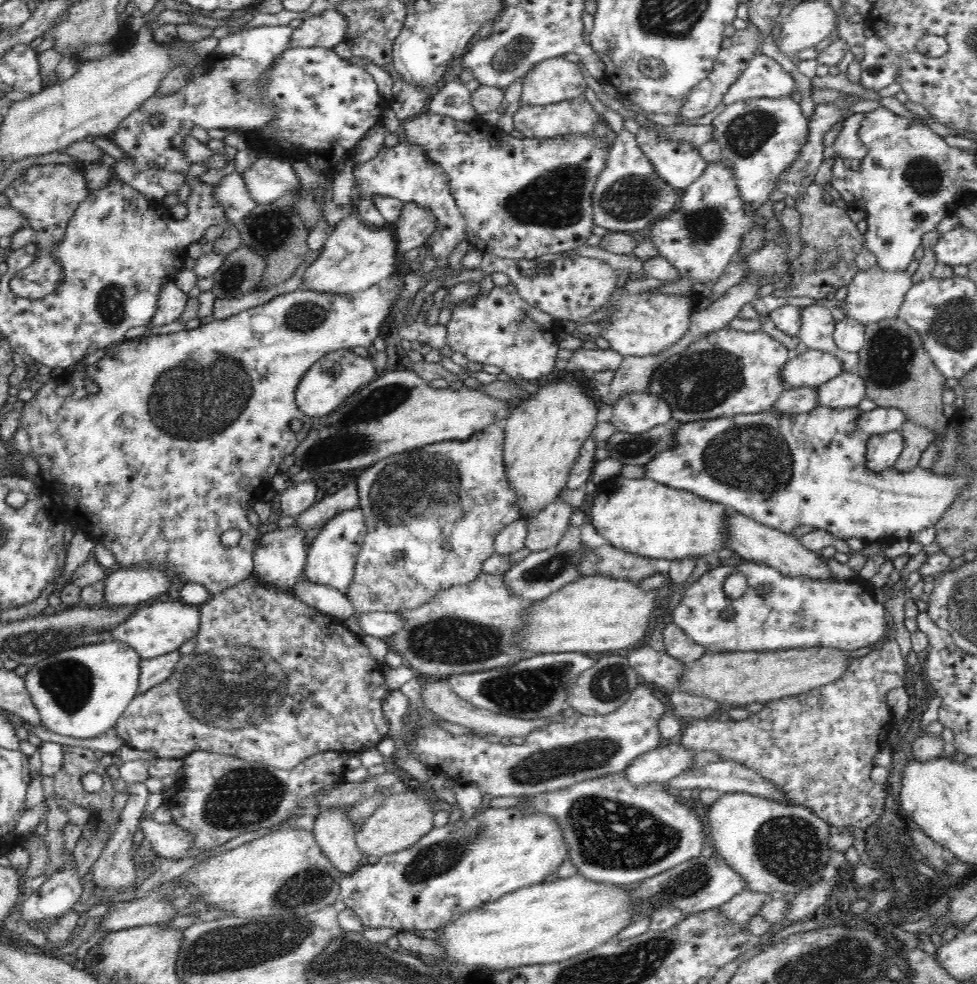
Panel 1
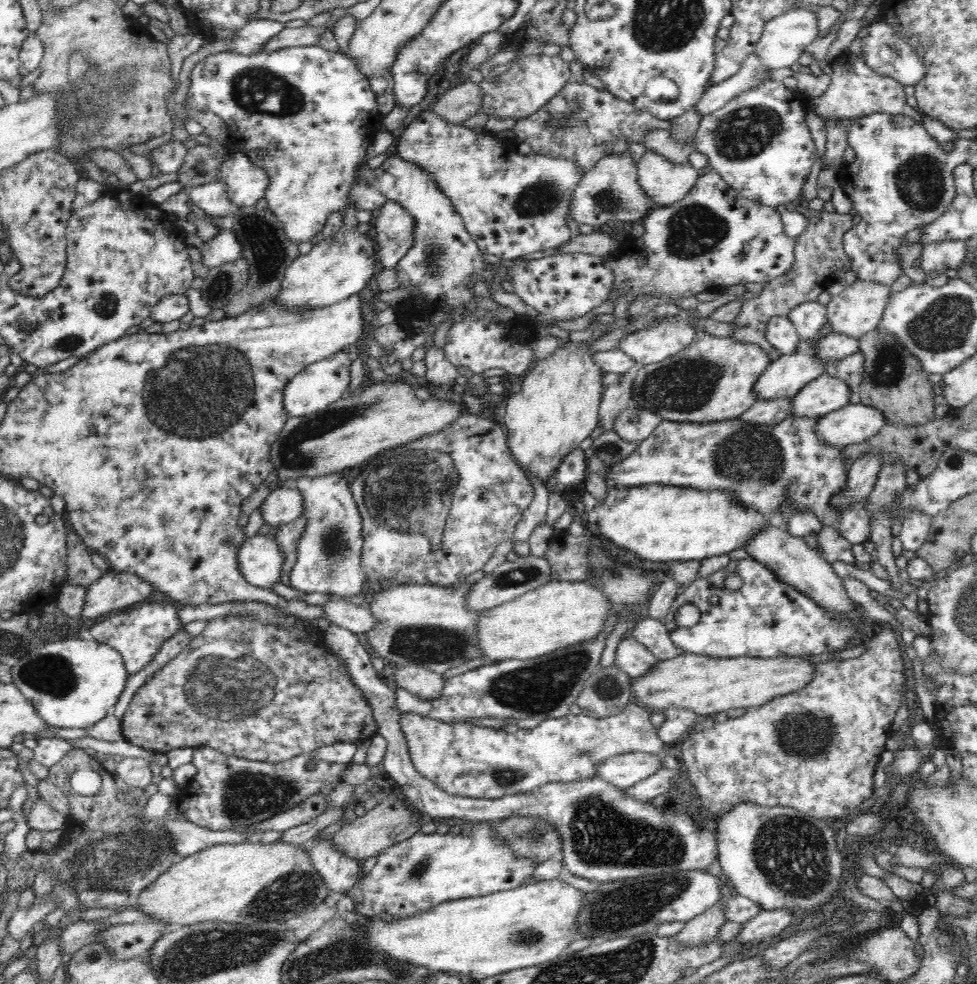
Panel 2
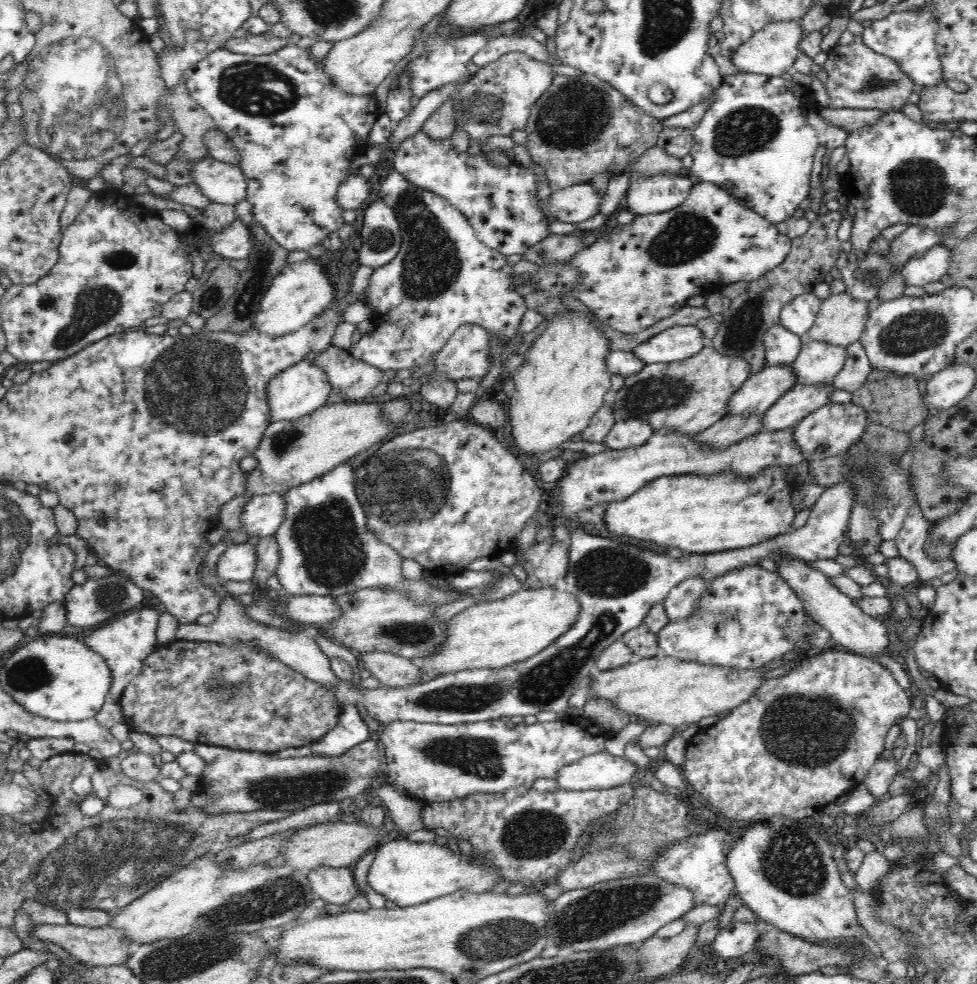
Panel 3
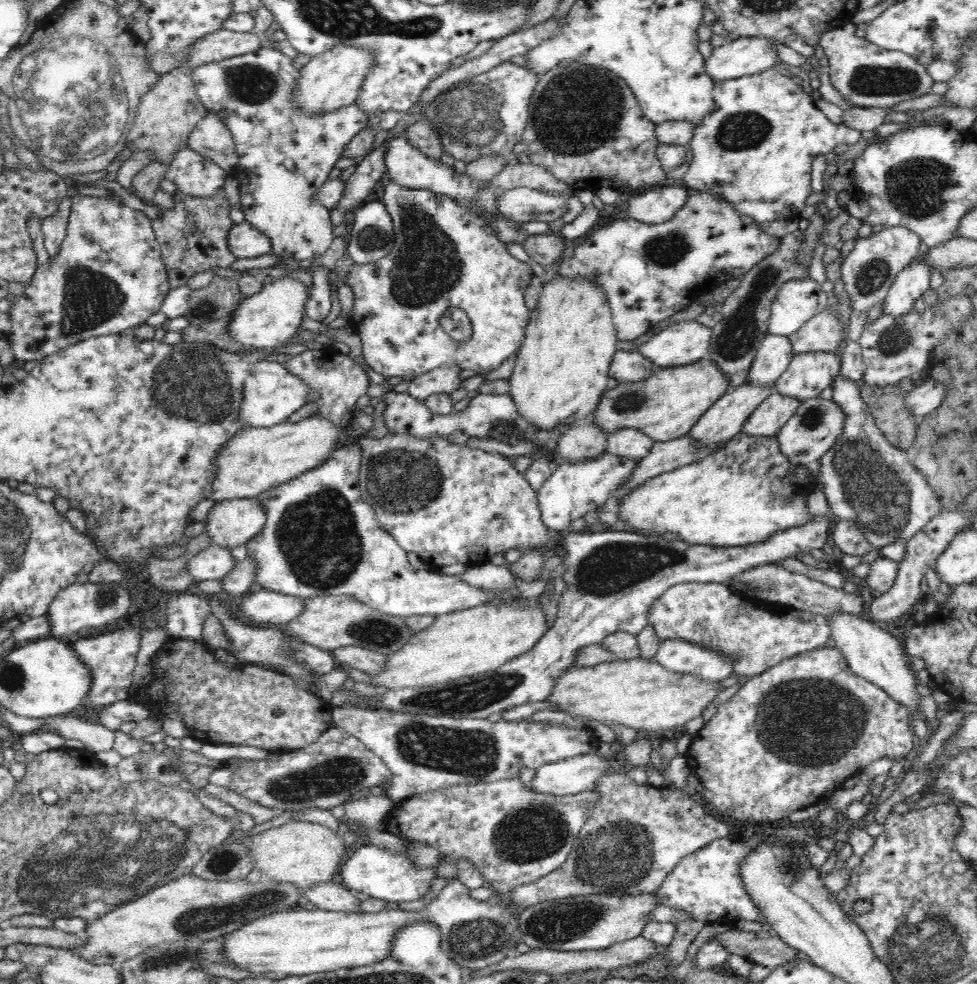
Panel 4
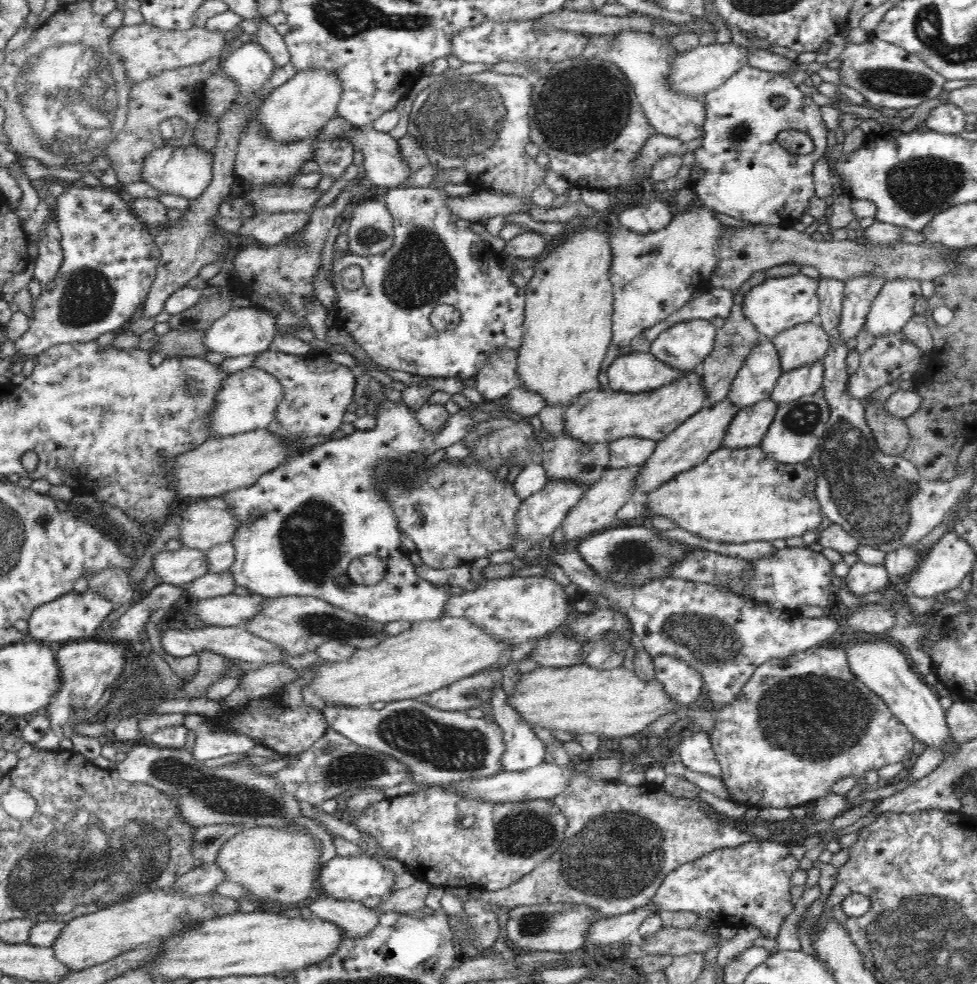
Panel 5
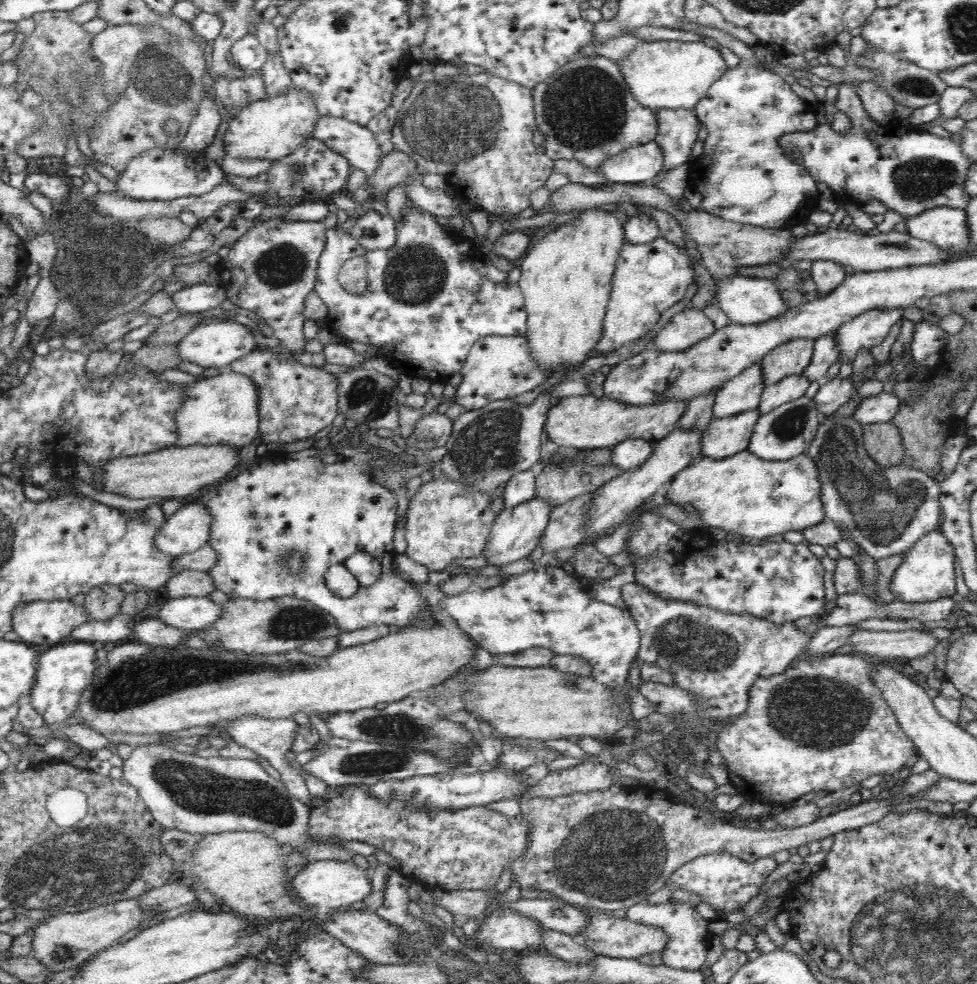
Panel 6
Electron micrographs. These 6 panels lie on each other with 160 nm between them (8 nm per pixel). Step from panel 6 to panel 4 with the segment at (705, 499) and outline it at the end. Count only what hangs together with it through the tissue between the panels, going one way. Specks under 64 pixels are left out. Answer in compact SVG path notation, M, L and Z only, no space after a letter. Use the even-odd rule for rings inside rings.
M742 432L733 436L723 447L692 464L664 472L622 498L617 507L619 518L632 528L650 530L650 534L663 535L674 532L678 538L690 544L706 544L715 547L734 547L756 544L768 540L776 532L804 526L814 517L808 511L808 496L817 481L806 465L792 464L781 453L777 438L750 436Z

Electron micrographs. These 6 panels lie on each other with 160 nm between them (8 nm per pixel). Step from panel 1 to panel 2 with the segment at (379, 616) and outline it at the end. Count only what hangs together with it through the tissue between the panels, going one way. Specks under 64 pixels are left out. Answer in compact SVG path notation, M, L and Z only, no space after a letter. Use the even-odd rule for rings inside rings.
M332 595L326 604L322 604L322 609L330 625L342 627L358 636L374 628L374 617L366 606L357 607L337 595Z

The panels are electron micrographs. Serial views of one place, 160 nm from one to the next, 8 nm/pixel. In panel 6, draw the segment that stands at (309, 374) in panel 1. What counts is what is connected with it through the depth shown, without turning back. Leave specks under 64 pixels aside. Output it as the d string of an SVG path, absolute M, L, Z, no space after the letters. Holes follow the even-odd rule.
M228 370L217 376L182 385L185 399L175 412L179 435L174 447L222 445L242 449L259 436L258 389L251 378Z

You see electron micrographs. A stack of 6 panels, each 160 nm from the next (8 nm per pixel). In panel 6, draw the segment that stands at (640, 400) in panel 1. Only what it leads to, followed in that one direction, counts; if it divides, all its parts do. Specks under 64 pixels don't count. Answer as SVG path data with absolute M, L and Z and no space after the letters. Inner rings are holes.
M628 439L615 444L612 449L612 460L623 471L638 468L644 464L654 450L655 443L642 439Z

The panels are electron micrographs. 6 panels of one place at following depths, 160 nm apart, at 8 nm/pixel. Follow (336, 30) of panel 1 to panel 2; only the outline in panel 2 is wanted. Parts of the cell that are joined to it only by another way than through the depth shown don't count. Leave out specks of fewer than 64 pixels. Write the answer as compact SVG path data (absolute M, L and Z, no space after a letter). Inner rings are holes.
M309 25L299 28L284 27L278 34L269 38L263 46L267 53L283 48L301 47L304 45L316 45L319 35L324 31L324 26L312 27Z

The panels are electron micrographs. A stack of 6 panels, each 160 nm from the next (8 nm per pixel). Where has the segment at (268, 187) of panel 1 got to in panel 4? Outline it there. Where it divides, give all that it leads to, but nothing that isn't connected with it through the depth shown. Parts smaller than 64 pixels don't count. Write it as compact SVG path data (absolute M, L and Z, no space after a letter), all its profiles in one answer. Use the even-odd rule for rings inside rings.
M186 147L174 155L164 179L173 182L177 190L193 197L207 197L222 189L227 172Z

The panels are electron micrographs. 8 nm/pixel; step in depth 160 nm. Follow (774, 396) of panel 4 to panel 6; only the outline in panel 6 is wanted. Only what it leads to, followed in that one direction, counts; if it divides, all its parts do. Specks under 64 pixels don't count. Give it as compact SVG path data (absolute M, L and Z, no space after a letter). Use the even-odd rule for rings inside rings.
M754 409L726 418L713 418L701 432L702 456L720 460L747 450L754 427L761 416Z

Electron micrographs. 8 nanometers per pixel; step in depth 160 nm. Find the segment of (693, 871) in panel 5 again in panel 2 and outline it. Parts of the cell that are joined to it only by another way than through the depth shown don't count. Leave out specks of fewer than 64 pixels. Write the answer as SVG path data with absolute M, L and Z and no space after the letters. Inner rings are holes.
M330 625L324 631L324 644L345 662L351 681L368 698L368 703L373 709L375 721L378 724L378 734L387 740L387 750L382 762L382 771L389 775L400 786L406 804L417 812L422 813L426 819L447 819L450 822L471 820L473 823L484 820L503 819L509 816L530 816L544 819L558 829L562 840L561 859L565 867L573 875L586 878L589 881L600 883L624 880L625 878L638 878L646 875L666 872L684 872L686 870L699 870L708 872L710 864L716 860L719 852L717 847L717 832L709 832L696 826L691 815L684 812L674 812L668 799L658 801L640 801L625 794L622 788L618 788L605 780L595 776L583 781L569 783L546 783L530 792L518 792L503 796L499 799L477 799L465 796L448 794L438 788L431 780L424 778L414 766L409 754L409 743L401 730L399 720L402 714L396 709L396 690L391 690L381 681L380 674L375 671L372 662L372 653L364 645L360 636L339 626Z

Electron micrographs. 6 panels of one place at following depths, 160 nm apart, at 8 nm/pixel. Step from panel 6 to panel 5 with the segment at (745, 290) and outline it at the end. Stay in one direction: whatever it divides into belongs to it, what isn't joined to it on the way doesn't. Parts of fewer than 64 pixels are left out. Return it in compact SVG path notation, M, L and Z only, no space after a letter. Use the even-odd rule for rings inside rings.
M802 273L787 277L767 278L763 280L763 283L750 287L750 290L743 294L744 316L767 339L793 326L817 320L819 314L818 283L819 280L816 278Z

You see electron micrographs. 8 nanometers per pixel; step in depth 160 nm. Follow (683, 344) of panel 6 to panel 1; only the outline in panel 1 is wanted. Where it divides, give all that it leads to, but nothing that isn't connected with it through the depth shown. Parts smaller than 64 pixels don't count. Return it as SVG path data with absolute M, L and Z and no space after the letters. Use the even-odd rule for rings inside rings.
M625 288L612 292L610 300L604 305L608 305L608 308L614 306L617 311L605 321L599 322L603 325L600 335L608 340L610 349L618 352L623 358L658 355L684 338L692 316L689 298L699 298L698 295L693 292L682 295L649 291L630 294Z

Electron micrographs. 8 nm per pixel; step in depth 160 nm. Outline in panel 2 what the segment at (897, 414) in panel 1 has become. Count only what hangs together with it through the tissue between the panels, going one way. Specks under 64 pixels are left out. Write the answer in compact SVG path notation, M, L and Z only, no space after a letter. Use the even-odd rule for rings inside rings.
M848 403L838 410L819 416L815 433L824 444L844 448L864 442L886 424L881 410L862 403Z

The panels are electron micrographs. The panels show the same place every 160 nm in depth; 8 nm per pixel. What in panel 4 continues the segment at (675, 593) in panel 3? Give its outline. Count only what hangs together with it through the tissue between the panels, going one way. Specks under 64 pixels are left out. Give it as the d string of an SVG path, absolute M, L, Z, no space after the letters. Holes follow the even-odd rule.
M676 584L654 600L647 620L661 643L684 640L735 658L733 674L740 679L755 677L781 660L824 647L831 636L828 617L741 595L733 592L730 584Z

